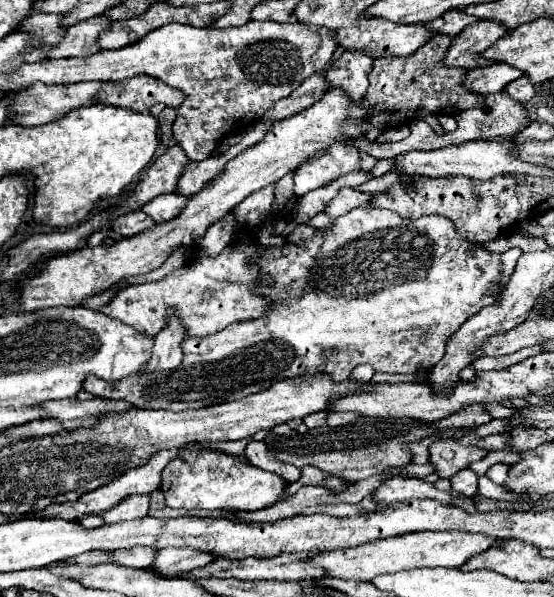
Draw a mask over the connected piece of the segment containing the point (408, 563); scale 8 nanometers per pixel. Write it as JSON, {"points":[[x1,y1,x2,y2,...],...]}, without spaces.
{"points":[[423,531,423,533,407,533,399,537,387,537,379,541,369,541,365,545,339,549,339,551,327,551,323,555,317,555,313,559,315,565,325,567,329,577,339,579,361,579,371,581,377,575,385,573,397,573,397,571,409,571,409,569,421,569,421,567,461,567,471,557,503,545,503,539,481,535,481,533,467,533,467,531]]}

